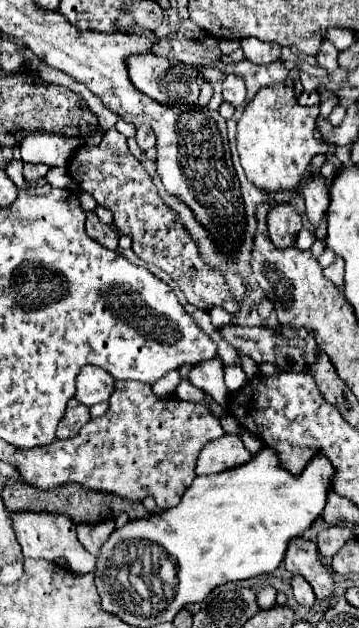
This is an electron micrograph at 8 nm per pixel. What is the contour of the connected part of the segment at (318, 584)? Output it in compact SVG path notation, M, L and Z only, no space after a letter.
M297 537L289 543L287 553L285 553L285 567L291 573L299 573L311 583L315 595L319 599L325 599L333 593L333 573L323 567L319 561L317 545L313 541L307 541L303 537Z

